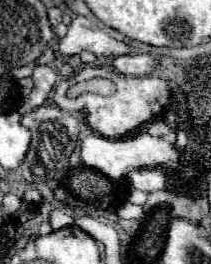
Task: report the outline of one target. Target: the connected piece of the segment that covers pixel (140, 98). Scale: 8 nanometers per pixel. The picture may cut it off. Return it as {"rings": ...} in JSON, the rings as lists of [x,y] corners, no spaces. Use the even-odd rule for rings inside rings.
{"rings":[[[85,66],[83,70],[79,70],[73,78],[69,80],[63,80],[57,88],[55,88],[55,94],[53,94],[53,102],[63,108],[63,110],[69,110],[69,112],[85,112],[87,114],[87,124],[97,130],[99,134],[103,134],[105,138],[121,138],[125,136],[127,132],[139,128],[141,124],[153,120],[155,116],[159,116],[163,112],[163,108],[169,104],[169,84],[161,78],[161,80],[141,80],[141,78],[133,78],[127,80],[123,74],[107,68],[107,66]],[[91,78],[109,78],[113,80],[113,84],[117,86],[115,94],[111,96],[99,96],[99,94],[91,94],[91,92],[85,92],[73,100],[65,98],[65,90],[77,82],[83,82],[83,80],[91,80]]]}

